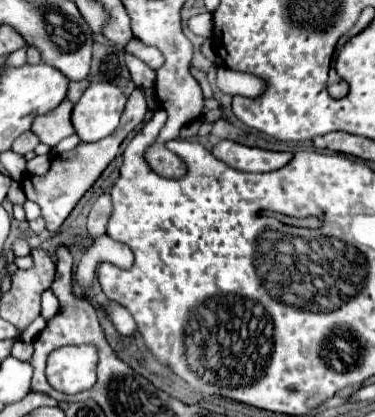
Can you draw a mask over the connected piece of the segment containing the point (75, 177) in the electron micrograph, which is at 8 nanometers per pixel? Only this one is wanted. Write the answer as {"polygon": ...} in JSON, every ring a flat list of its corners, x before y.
{"polygon":[[135,87,135,91,129,95,125,111,121,115,121,123,119,127,113,131,113,135,97,141,97,143,79,143,73,151,57,155,51,163,51,169,45,175,27,175,21,181,21,187,27,195,29,201,35,201,41,207,41,217,47,223,47,231,55,233,59,231,59,227,63,225,63,221,69,217,69,213,73,211,73,207,77,205,77,201,85,195,85,191,99,179,99,175,105,171,105,167,113,161,113,157,119,151,119,145,123,143,123,139,143,121,145,113,147,113,147,99,145,93]]}

